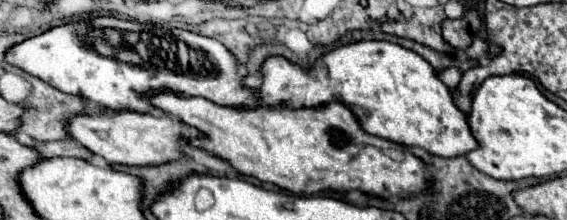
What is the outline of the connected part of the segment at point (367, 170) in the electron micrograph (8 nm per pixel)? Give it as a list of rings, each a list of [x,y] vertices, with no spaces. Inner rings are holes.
[[[160,92],[152,96],[152,104],[158,106],[162,112],[180,116],[184,124],[204,132],[206,138],[192,140],[192,146],[224,158],[240,174],[254,176],[260,182],[276,184],[278,188],[294,194],[316,194],[322,190],[360,190],[364,194],[374,192],[380,198],[406,198],[410,194],[428,192],[432,186],[426,176],[426,164],[418,156],[414,156],[410,150],[404,150],[404,146],[396,142],[366,134],[358,118],[354,118],[354,112],[342,102],[330,102],[320,108],[300,110],[270,106],[260,106],[256,110],[240,110],[224,108],[198,96],[178,96],[172,92]]]

